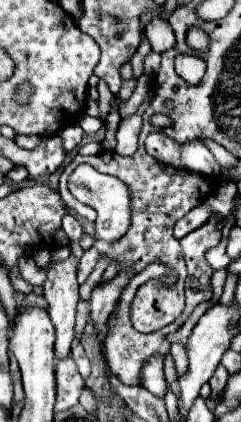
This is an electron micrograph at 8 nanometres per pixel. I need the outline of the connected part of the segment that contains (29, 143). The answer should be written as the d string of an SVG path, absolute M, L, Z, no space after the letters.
M18 135L16 137L16 145L18 147L22 147L22 149L36 149L38 145L40 145L40 137L36 137L36 135Z

